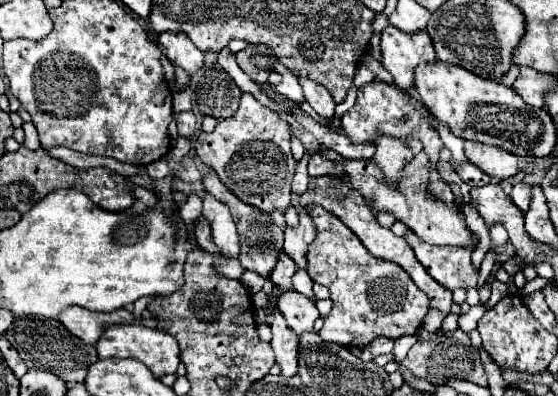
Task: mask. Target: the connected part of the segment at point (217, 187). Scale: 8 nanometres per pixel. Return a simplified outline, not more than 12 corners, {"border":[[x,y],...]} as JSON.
{"border":[[215,173],[207,193],[231,209],[241,265],[269,275],[283,231],[267,213],[239,201]]}

